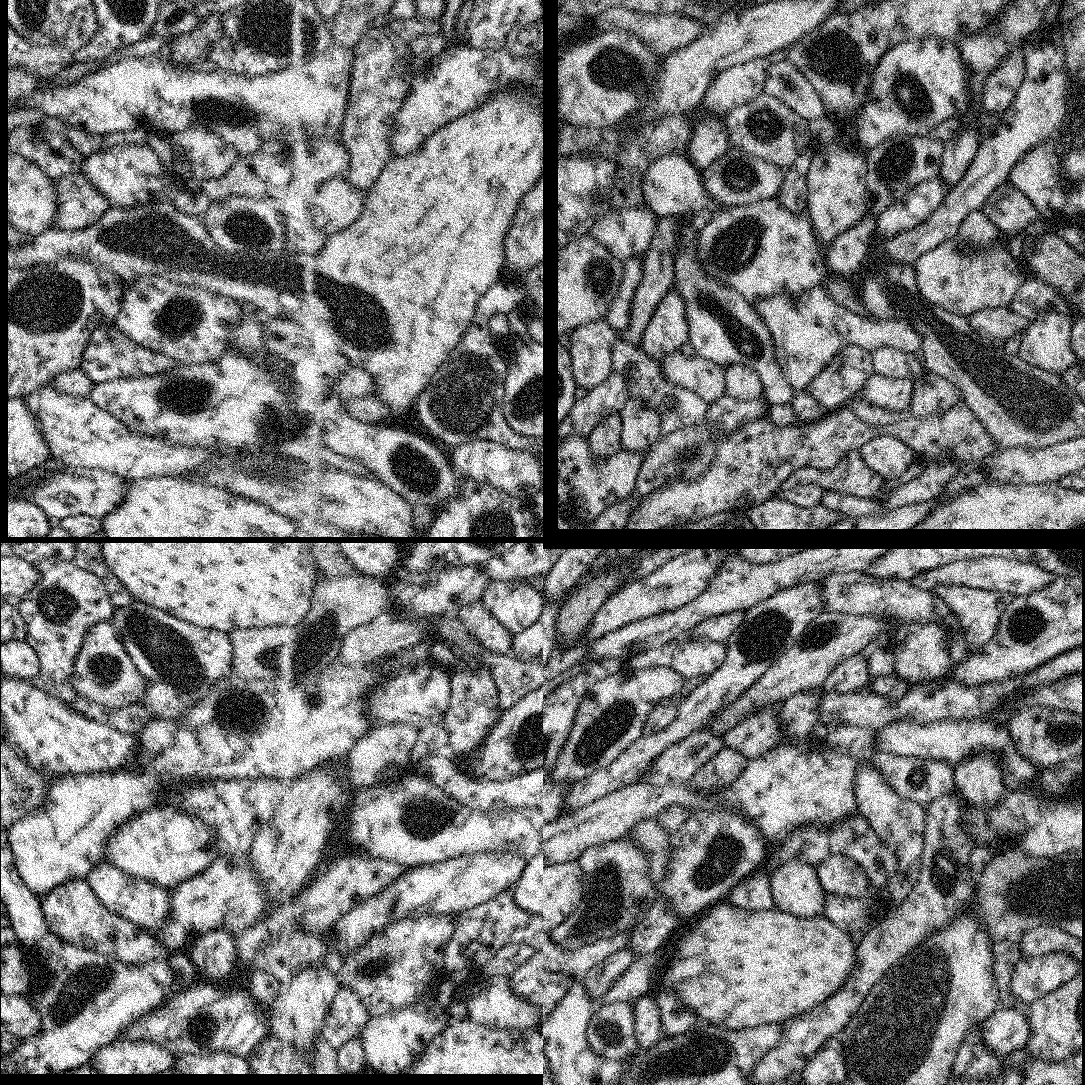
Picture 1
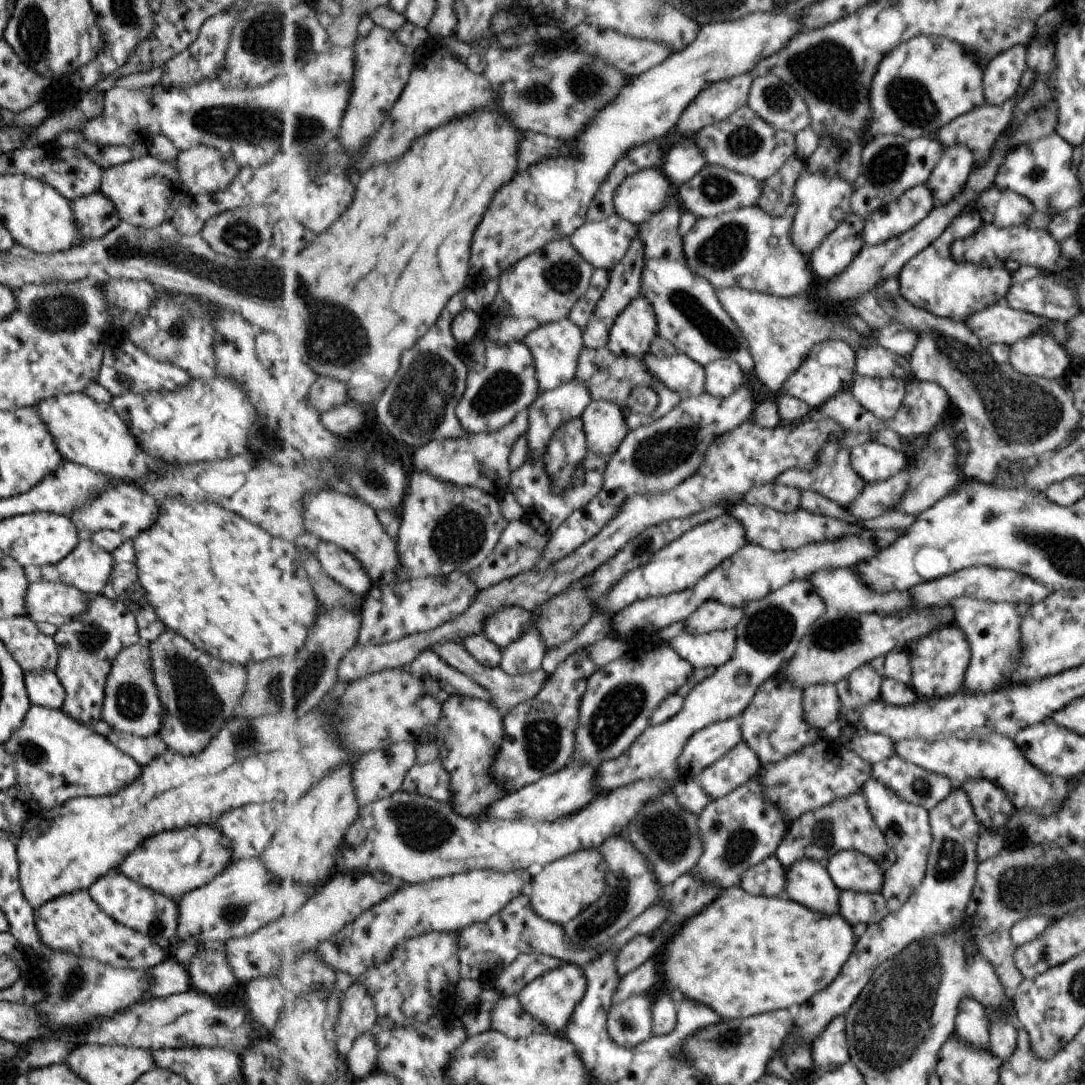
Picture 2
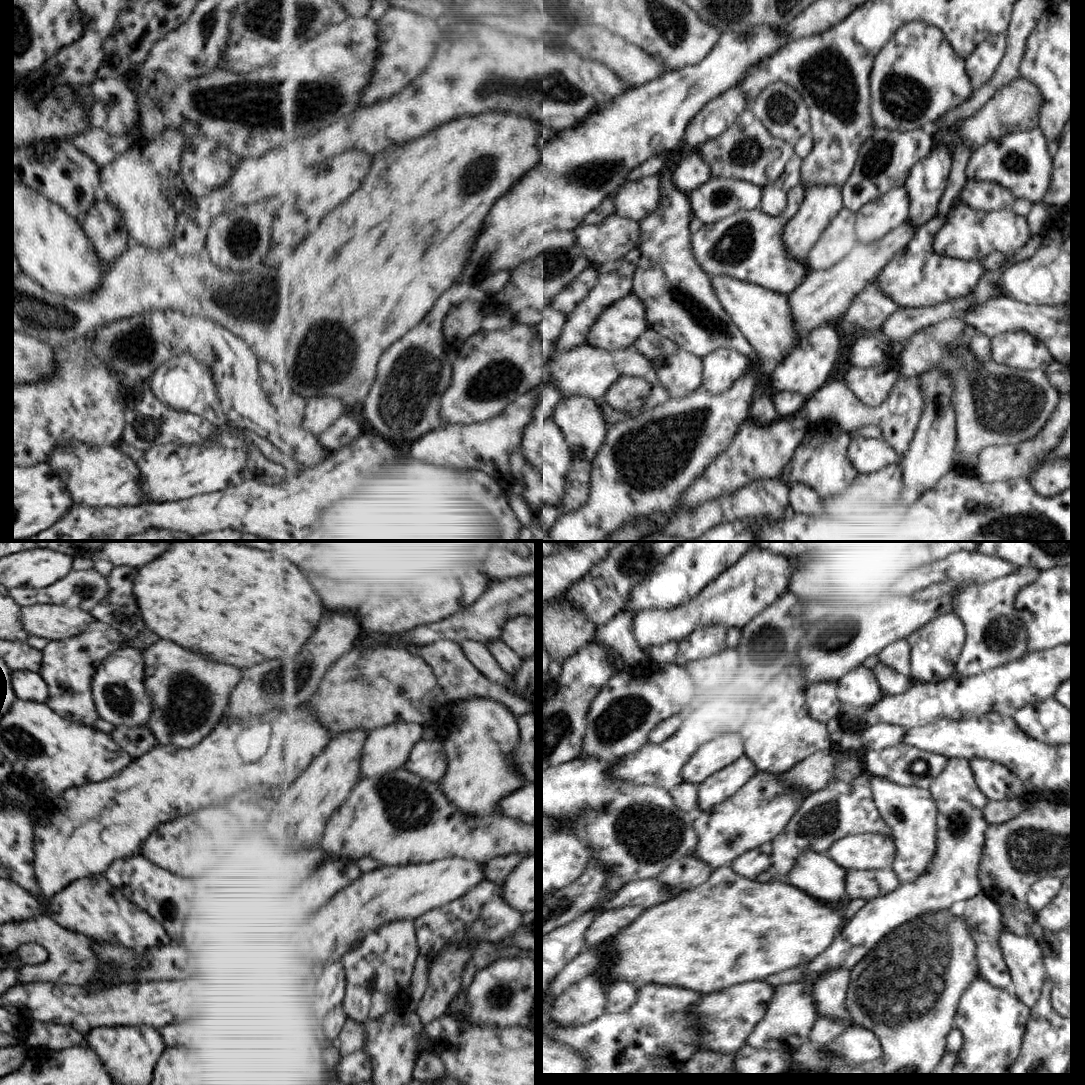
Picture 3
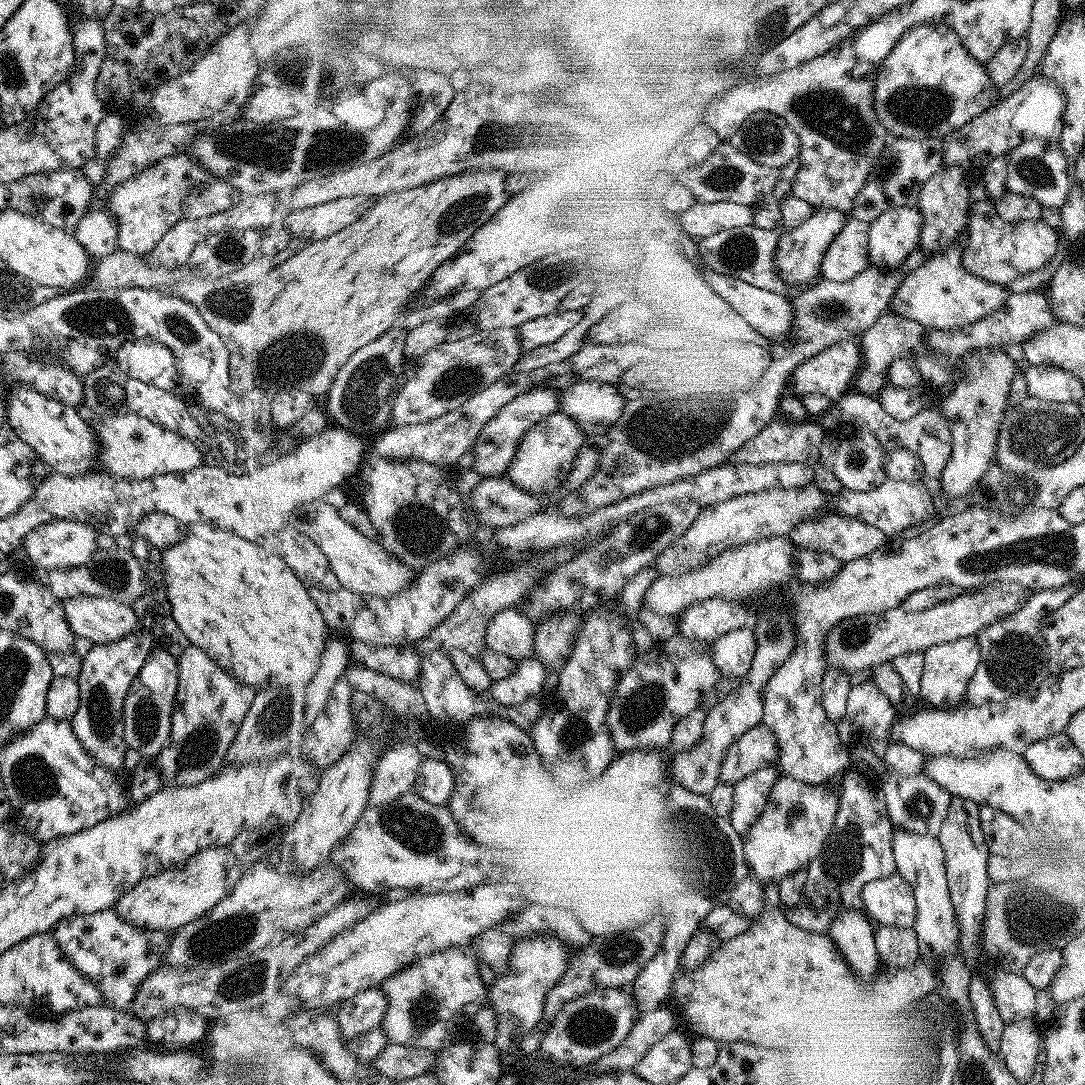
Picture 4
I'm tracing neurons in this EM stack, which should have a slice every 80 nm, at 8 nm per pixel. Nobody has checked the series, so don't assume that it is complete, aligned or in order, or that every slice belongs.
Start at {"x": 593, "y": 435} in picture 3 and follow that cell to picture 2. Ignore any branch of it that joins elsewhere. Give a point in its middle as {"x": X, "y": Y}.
{"x": 607, "y": 426}

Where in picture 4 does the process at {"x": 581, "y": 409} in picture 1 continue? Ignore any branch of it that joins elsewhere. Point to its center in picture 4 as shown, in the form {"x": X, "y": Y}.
{"x": 499, "y": 445}

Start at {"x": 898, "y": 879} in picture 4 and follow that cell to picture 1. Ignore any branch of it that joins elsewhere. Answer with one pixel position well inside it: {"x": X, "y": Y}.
{"x": 841, "y": 876}

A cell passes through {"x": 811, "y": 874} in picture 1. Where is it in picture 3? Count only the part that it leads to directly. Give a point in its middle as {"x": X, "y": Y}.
{"x": 815, "y": 871}

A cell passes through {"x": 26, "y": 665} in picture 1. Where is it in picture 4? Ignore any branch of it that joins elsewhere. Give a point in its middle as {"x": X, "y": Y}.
{"x": 61, "y": 697}

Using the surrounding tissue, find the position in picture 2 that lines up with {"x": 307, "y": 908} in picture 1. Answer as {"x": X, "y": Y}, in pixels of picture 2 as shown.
{"x": 310, "y": 918}

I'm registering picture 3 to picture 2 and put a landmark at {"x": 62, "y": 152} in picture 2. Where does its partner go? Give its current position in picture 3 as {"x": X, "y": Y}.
{"x": 48, "y": 149}

